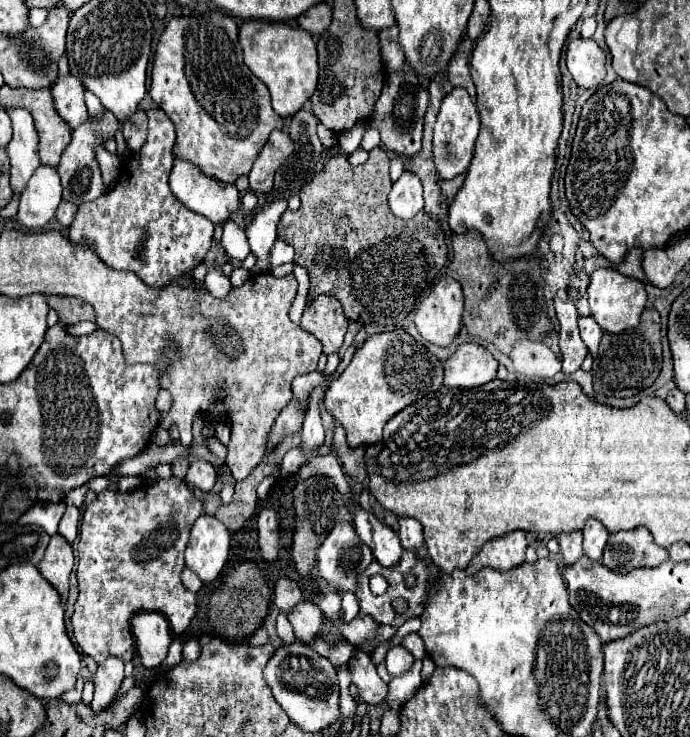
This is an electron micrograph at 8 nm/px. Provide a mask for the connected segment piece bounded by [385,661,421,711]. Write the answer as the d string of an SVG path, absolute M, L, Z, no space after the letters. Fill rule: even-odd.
M415 661L411 671L407 671L401 677L393 677L389 683L389 695L387 703L393 703L393 711L399 711L399 707L404 705L421 686L421 661Z

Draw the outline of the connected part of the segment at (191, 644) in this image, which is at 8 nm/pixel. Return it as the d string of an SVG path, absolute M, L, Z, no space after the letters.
M189 639L189 641L185 641L185 645L183 645L183 659L185 659L185 661L193 661L193 659L197 659L199 653L201 653L201 649L199 649L197 639Z

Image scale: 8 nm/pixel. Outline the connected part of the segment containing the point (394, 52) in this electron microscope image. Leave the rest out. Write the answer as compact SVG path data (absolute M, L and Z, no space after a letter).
M397 23L389 29L383 29L379 33L379 39L381 39L381 57L383 57L383 63L387 69L403 69L403 63L405 63L405 55L399 47L399 41L397 41L397 35L399 35L399 27Z

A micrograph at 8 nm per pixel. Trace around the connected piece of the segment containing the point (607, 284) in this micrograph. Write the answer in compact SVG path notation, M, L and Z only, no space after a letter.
M601 267L591 273L587 295L589 295L589 305L591 305L591 317L607 333L621 333L625 329L633 329L635 325L639 325L639 317L647 301L645 285L633 277L621 275L613 267L607 267L607 269Z

